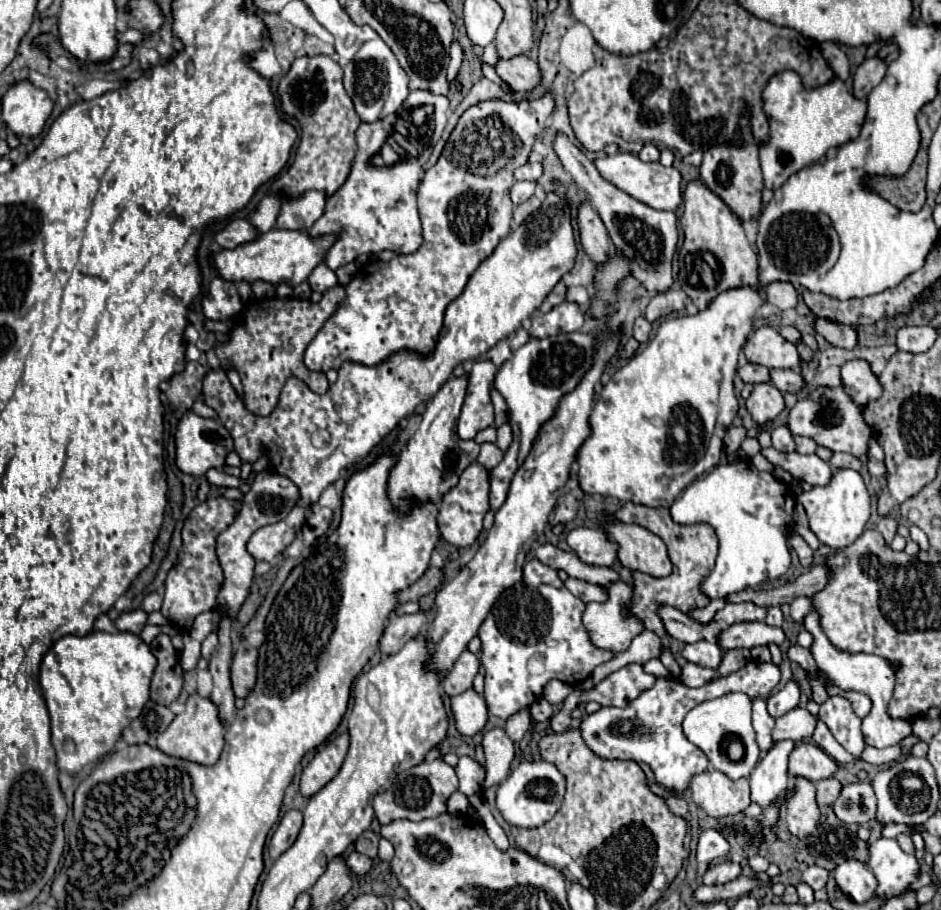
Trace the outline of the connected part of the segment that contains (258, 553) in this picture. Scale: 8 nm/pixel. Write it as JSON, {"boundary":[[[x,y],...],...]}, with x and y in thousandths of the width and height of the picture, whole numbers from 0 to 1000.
{"boundary":[[[303,574],[284,576],[273,585],[269,585],[269,589],[262,596],[262,607],[271,615],[292,618],[311,593],[313,593],[313,582],[307,580]]]}

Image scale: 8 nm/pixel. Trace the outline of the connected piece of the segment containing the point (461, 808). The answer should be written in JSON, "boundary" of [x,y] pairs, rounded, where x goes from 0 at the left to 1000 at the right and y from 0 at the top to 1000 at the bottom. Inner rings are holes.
{"boundary":[[[484,870],[484,873],[477,877],[477,881],[475,881],[477,895],[494,895],[494,892],[496,892],[496,886],[498,886],[496,875],[490,873],[490,870]]]}

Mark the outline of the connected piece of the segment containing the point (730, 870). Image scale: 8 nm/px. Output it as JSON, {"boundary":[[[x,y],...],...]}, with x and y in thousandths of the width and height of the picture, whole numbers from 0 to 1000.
{"boundary":[[[768,945],[768,947],[762,947],[758,954],[753,954],[747,960],[747,971],[751,971],[751,974],[770,971],[770,969],[781,967],[785,960],[787,960],[787,952],[785,949],[781,949],[777,945]]]}

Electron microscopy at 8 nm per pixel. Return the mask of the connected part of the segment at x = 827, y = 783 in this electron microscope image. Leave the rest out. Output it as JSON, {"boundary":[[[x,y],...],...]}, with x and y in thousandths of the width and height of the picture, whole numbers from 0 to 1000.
{"boundary":[[[887,855],[870,857],[868,859],[868,884],[870,884],[870,888],[885,884],[889,879],[889,875],[894,873],[894,866],[896,866],[894,859]]]}

